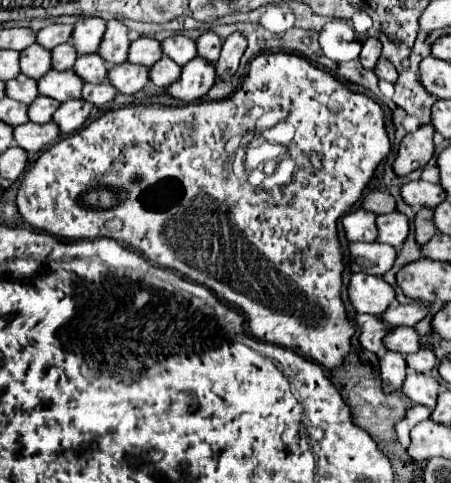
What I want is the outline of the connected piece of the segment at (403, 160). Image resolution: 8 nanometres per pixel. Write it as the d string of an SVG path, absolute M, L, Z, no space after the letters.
M429 124L421 126L417 132L405 134L397 158L393 160L393 172L397 176L405 176L417 168L423 168L433 158L433 134L435 130Z

